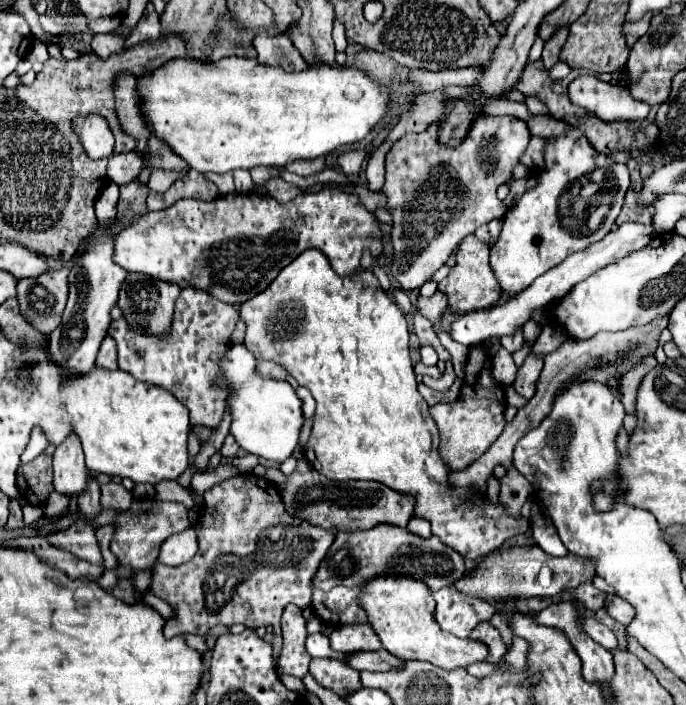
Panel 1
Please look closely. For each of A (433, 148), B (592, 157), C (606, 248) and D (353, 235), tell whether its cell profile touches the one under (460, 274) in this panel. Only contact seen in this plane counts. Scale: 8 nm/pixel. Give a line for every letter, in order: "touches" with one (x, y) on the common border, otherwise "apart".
A: touches (462, 240)
B: touches (492, 270)
C: touches (474, 310)
D: apart

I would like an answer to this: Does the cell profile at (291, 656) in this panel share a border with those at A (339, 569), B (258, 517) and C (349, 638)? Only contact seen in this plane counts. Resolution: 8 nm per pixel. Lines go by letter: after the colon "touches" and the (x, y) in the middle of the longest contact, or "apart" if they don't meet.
A: apart
B: touches (281, 630)
C: apart

